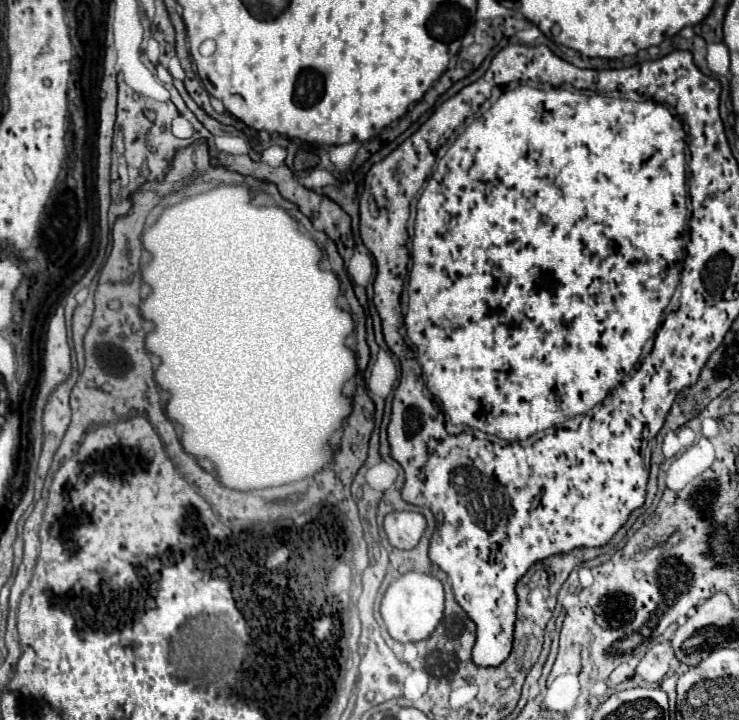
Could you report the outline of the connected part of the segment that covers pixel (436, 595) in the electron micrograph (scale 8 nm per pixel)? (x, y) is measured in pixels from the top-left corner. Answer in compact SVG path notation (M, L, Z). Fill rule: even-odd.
M406 572L398 580L390 584L382 598L380 614L384 618L384 624L390 632L390 636L398 642L420 642L426 640L436 626L440 624L440 618L444 616L444 588L442 582L436 580L430 574L422 572Z

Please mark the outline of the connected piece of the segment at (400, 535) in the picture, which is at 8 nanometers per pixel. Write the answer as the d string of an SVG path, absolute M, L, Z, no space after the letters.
M390 512L384 518L384 530L394 548L410 550L420 542L426 530L426 518L418 512Z

